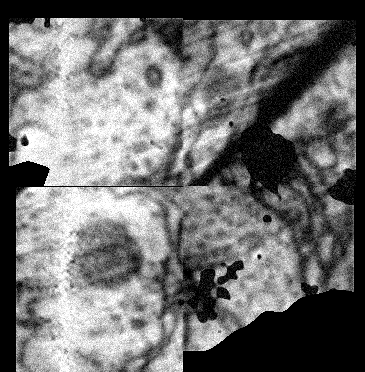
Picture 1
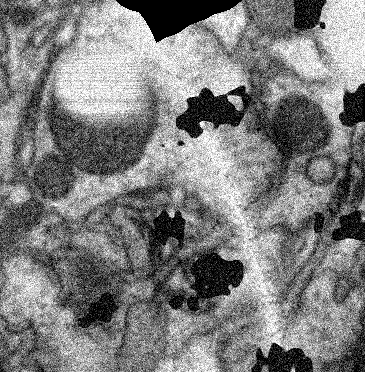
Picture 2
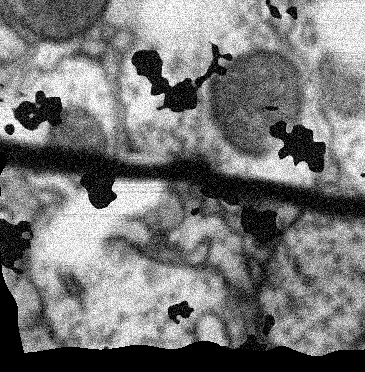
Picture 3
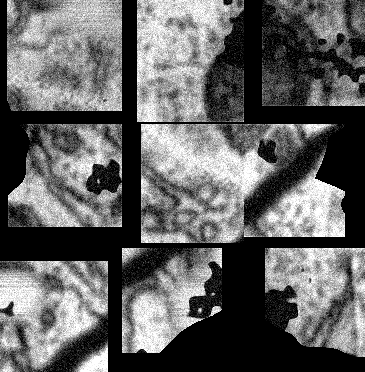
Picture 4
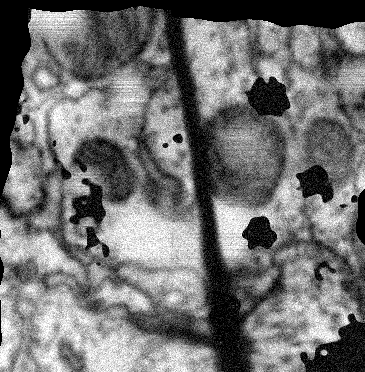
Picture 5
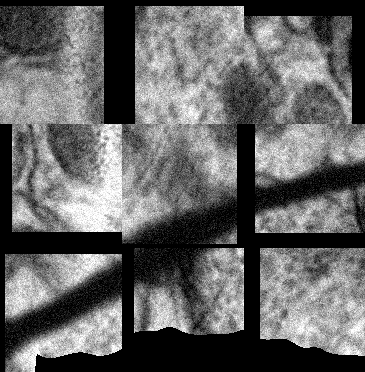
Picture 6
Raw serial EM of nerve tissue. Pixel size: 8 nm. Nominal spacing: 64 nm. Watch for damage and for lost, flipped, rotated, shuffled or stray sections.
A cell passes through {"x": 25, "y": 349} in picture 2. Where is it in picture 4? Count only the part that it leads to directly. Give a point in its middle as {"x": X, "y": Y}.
{"x": 364, "y": 289}

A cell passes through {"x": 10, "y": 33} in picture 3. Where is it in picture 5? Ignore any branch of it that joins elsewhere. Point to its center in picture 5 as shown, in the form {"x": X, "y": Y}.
{"x": 46, "y": 79}

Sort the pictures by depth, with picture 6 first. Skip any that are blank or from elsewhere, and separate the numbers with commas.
6, 5, 3, 1, 4, 2

